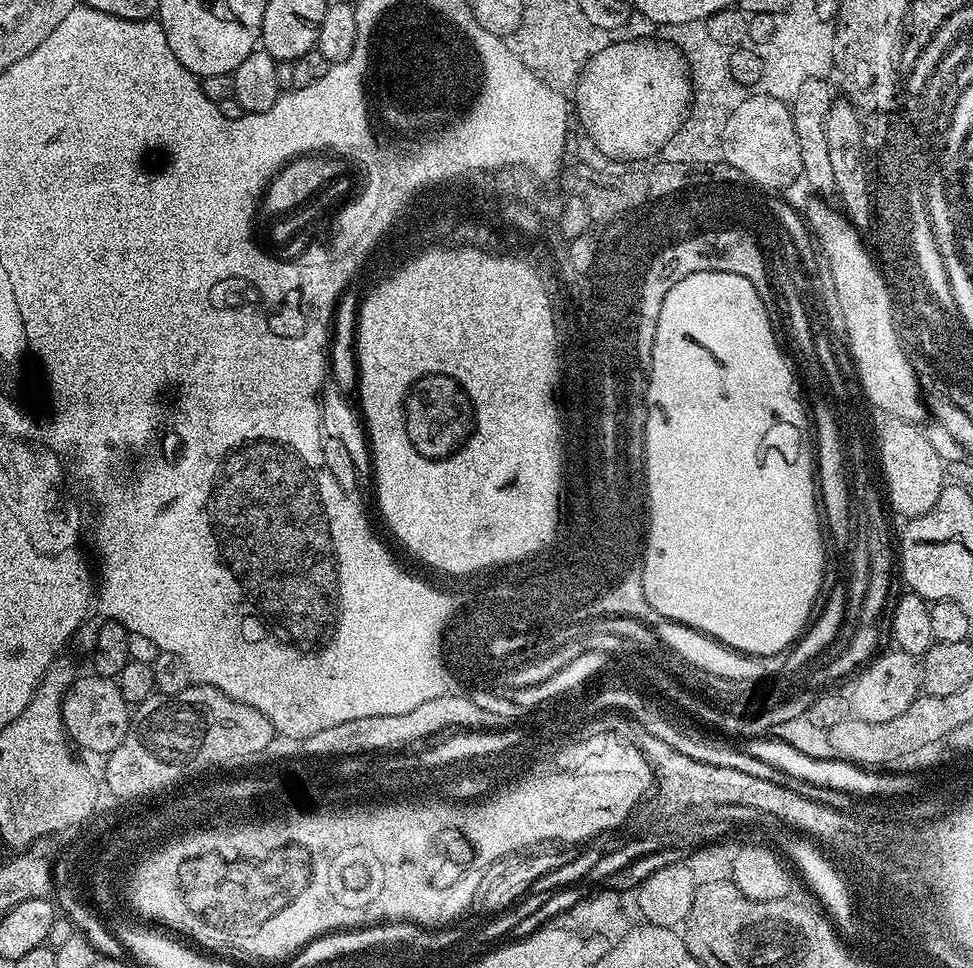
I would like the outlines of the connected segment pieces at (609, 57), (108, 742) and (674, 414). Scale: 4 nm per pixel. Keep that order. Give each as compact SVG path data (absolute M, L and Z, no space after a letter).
M659 38L614 42L596 49L580 82L580 112L596 143L613 156L645 156L675 132L688 102L688 59L672 42Z
M95 674L87 675L77 675L74 683L66 690L62 702L64 731L77 749L80 747L88 752L109 754L115 750L117 741L124 732L127 710L130 705L123 700L115 679Z
M700 272L682 278L666 294L658 315L657 333L654 334L652 368L648 371L646 398L654 406L652 416L646 422L648 468L652 468L652 548L648 548L646 553L644 593L657 617L687 624L721 644L755 658L767 658L775 652L791 649L808 626L815 606L816 595L808 592L808 588L800 588L800 580L808 580L808 576L780 576L780 560L825 560L810 416L805 401L799 400L796 376L784 354L781 341L772 332L771 318L754 286L746 278L734 273Z

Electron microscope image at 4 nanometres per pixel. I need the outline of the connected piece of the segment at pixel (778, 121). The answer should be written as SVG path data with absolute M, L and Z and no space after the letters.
M771 95L746 102L732 120L724 134L724 148L728 158L742 168L750 178L762 184L795 185L802 176L800 148L794 128L791 107Z

